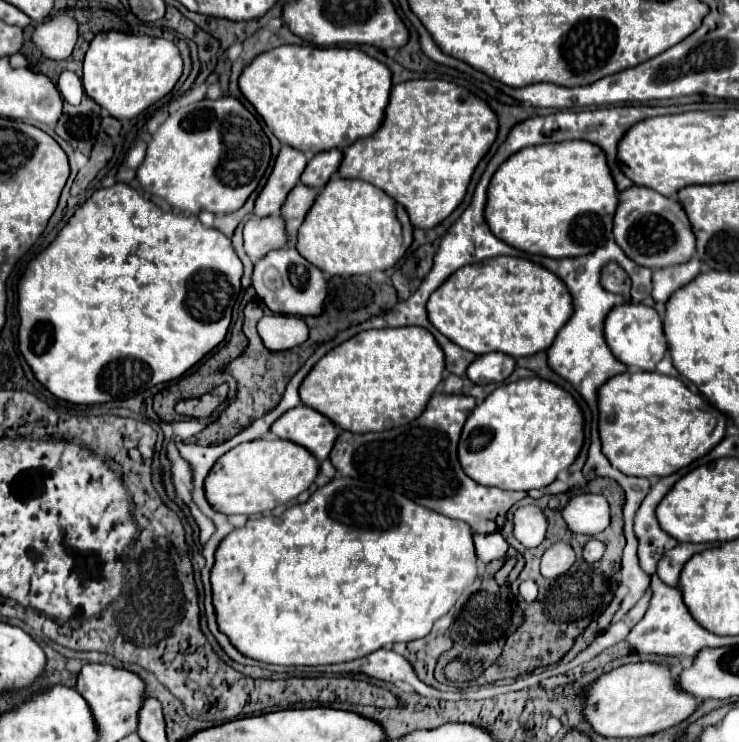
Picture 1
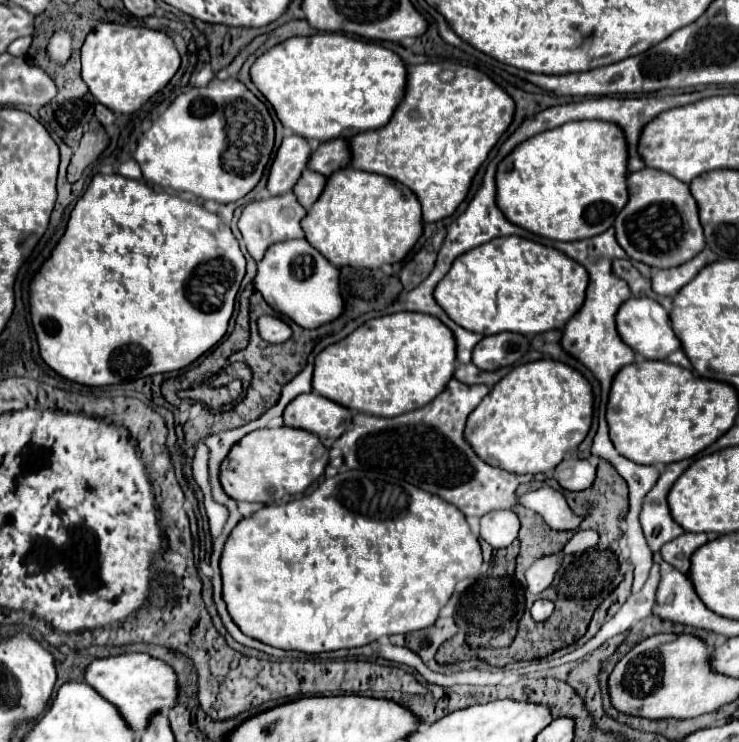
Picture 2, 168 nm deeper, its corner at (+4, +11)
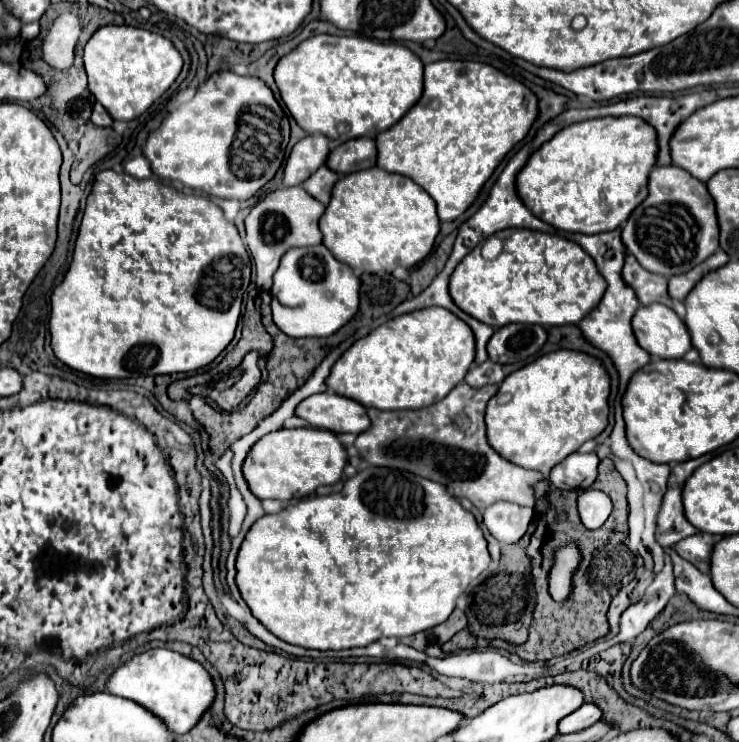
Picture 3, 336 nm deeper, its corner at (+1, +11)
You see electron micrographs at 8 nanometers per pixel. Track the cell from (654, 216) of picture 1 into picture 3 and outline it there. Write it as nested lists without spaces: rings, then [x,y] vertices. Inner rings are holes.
[[[676,166],[652,168],[648,198],[632,212],[622,228],[622,242],[648,272],[660,276],[684,274],[704,262],[718,248],[718,220],[706,184]]]

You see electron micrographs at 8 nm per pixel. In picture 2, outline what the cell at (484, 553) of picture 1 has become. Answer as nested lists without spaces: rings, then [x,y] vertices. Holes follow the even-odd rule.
[[[513,510],[489,512],[481,518],[481,538],[493,548],[507,548],[519,534],[519,516]]]

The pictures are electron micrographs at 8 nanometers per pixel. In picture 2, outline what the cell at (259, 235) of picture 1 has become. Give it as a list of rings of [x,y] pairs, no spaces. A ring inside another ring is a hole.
[[[287,192],[281,196],[271,196],[267,200],[257,200],[257,202],[247,204],[241,218],[239,218],[239,230],[243,234],[245,248],[251,254],[251,258],[255,262],[261,262],[271,244],[291,240],[291,238],[305,238],[305,232],[299,224],[305,214],[307,214],[307,210],[299,204],[299,200],[293,192]]]

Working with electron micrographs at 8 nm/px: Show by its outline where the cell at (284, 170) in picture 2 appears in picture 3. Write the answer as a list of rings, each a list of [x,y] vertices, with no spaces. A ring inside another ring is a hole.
[[[320,134],[304,136],[298,144],[294,144],[286,160],[282,184],[286,188],[300,186],[312,172],[316,172],[324,164],[328,152],[330,152],[330,142],[326,136]]]

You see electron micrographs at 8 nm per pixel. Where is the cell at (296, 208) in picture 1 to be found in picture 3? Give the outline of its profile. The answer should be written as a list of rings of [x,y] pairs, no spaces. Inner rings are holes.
[[[320,166],[308,180],[304,180],[302,188],[312,198],[316,198],[318,202],[322,202],[326,206],[330,202],[330,192],[332,192],[332,186],[336,184],[336,180],[338,180],[336,172],[330,172],[328,166]]]

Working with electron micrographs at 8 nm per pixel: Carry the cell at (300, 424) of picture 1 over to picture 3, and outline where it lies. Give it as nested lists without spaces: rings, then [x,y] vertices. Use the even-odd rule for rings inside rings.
[[[334,392],[308,396],[296,406],[296,416],[304,418],[314,428],[324,428],[334,434],[360,434],[364,432],[364,428],[368,428],[366,408]]]

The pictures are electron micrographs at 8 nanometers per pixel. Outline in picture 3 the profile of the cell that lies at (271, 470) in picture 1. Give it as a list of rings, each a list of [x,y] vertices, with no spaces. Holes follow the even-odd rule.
[[[294,428],[276,430],[262,436],[248,452],[242,464],[242,474],[256,498],[292,500],[314,492],[318,486],[338,482],[342,478],[344,466],[346,450],[338,442],[336,434],[318,428]]]

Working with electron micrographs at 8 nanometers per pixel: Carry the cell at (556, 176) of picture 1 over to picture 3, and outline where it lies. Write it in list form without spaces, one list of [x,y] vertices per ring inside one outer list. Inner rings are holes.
[[[624,116],[624,118],[594,118],[594,120],[584,120],[584,122],[576,122],[576,124],[570,124],[566,128],[562,128],[560,132],[554,134],[552,140],[544,142],[536,152],[532,152],[532,156],[528,158],[528,162],[524,164],[524,168],[518,172],[516,176],[516,192],[520,196],[520,200],[524,202],[524,206],[536,216],[540,218],[542,222],[554,226],[556,230],[562,230],[562,232],[580,232],[580,234],[600,234],[600,232],[610,232],[610,230],[616,230],[622,222],[626,222],[626,218],[630,216],[630,212],[648,196],[648,172],[652,170],[654,166],[654,158],[656,158],[656,130],[646,124],[644,120],[640,118],[634,118],[634,116]]]

